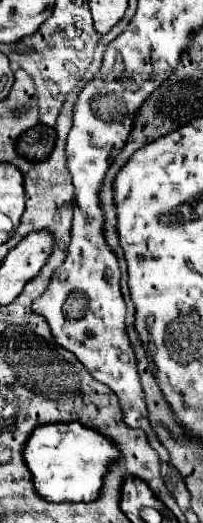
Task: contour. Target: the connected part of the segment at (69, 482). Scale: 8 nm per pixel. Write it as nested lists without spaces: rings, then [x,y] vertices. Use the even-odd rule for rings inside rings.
[[[76,422],[38,426],[26,442],[24,460],[40,496],[50,502],[96,502],[108,468],[120,460],[120,448],[102,432]]]

